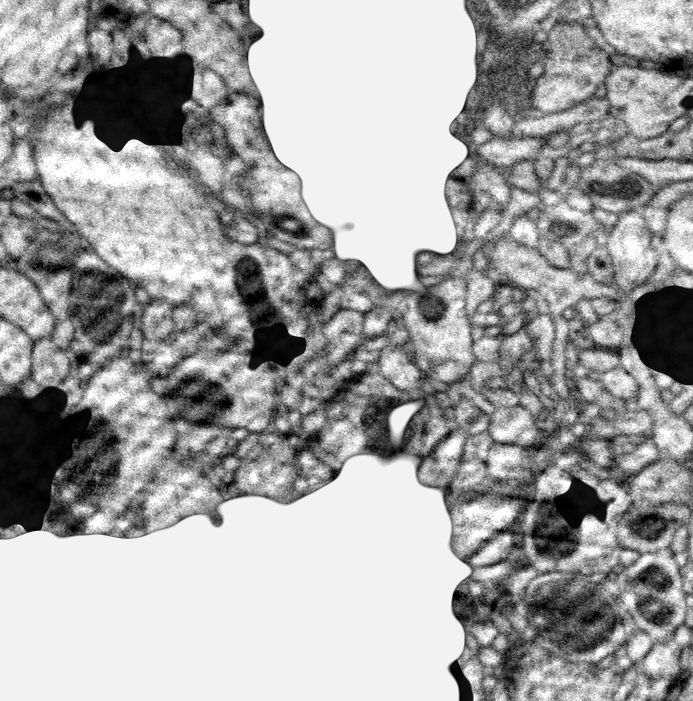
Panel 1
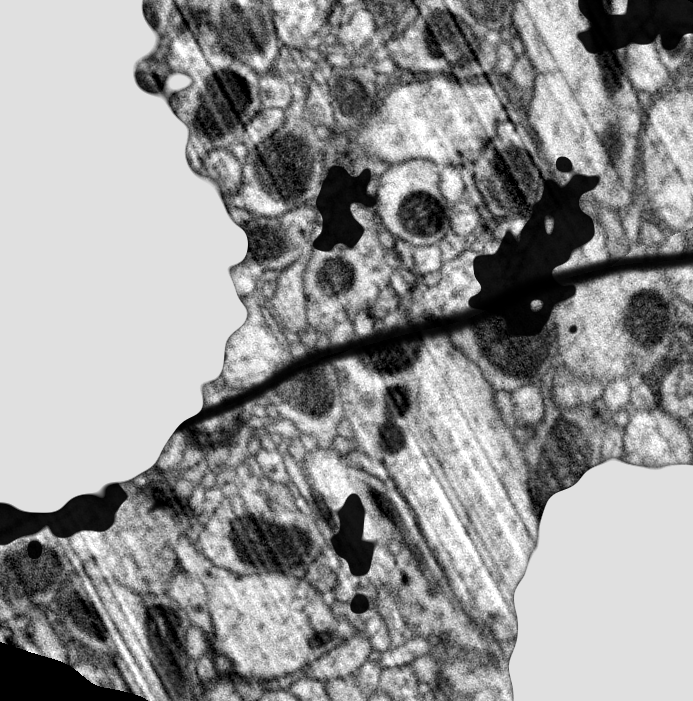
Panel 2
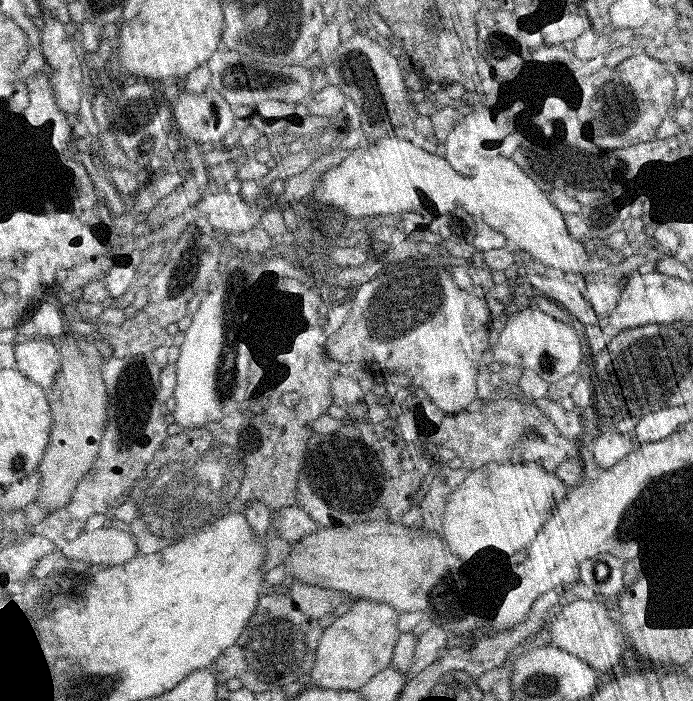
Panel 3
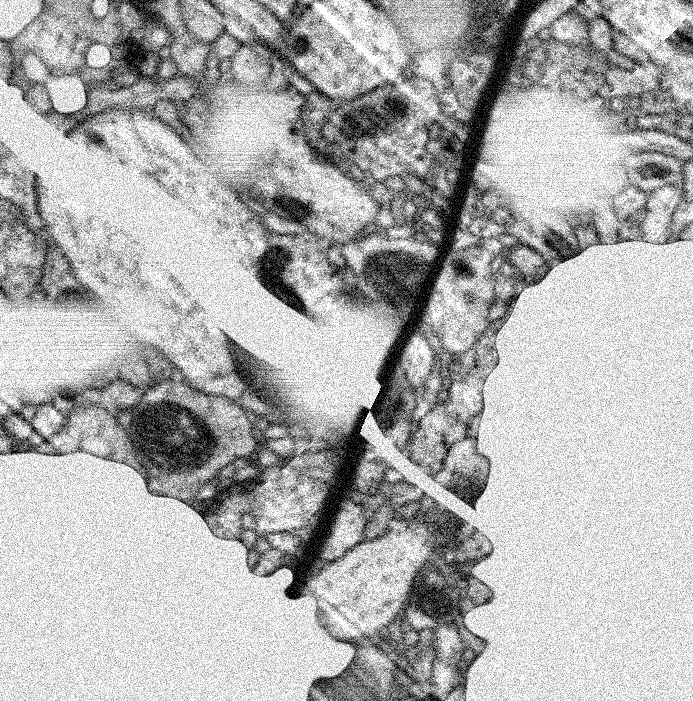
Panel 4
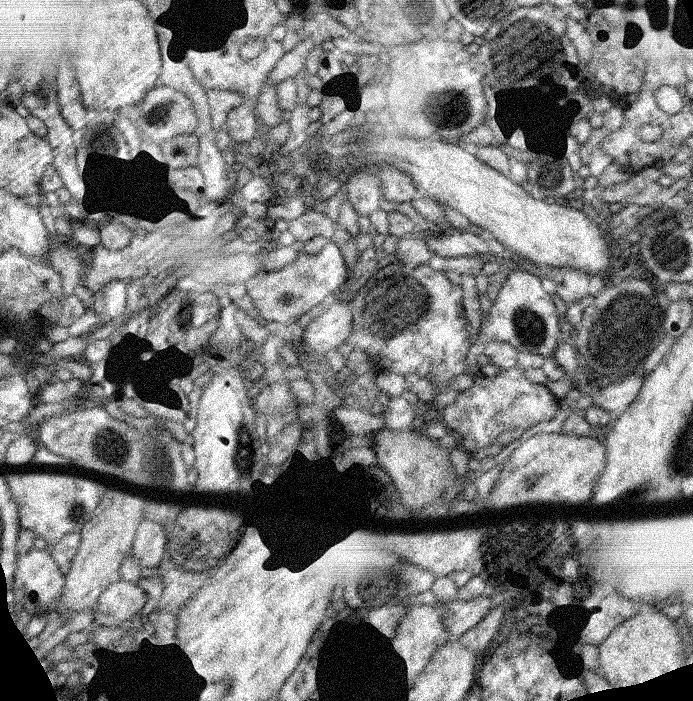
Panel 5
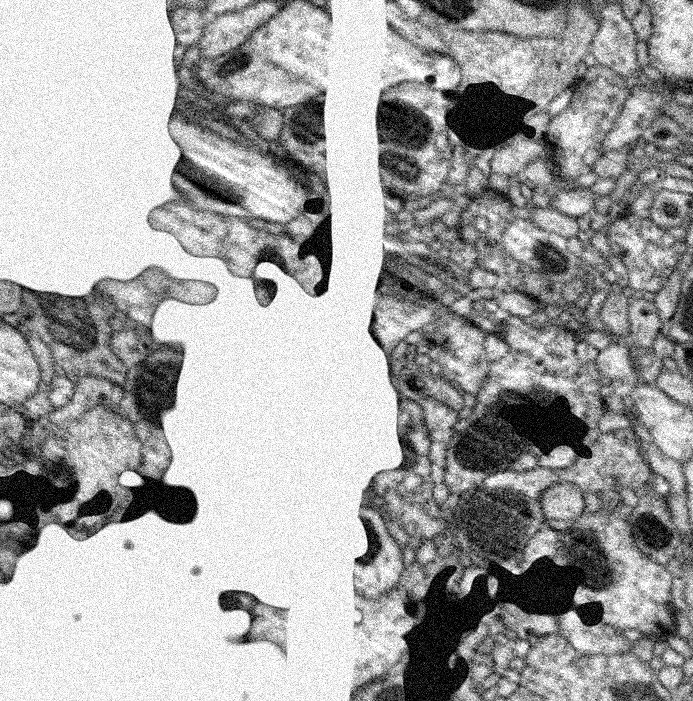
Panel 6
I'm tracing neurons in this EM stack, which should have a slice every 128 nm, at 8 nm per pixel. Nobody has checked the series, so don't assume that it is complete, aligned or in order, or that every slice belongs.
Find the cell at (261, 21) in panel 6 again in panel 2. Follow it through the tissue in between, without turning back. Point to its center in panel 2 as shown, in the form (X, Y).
(341, 661)

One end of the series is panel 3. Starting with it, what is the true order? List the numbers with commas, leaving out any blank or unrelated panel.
3, 5, 1, 4, 2, 6

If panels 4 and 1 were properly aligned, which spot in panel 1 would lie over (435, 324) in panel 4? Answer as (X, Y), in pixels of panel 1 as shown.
(424, 360)

